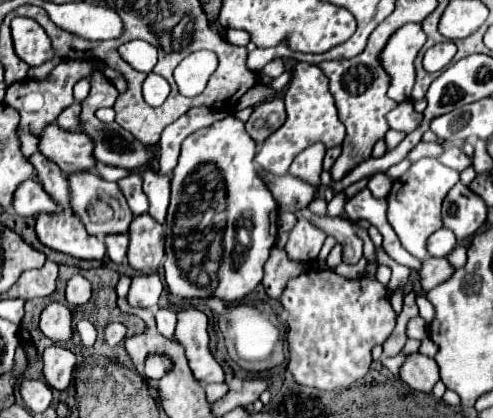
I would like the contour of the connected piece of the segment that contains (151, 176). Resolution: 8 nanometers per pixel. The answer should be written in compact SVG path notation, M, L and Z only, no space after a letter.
M145 168L141 172L143 176L143 192L147 192L149 198L149 214L163 222L169 206L169 176L157 174L153 168Z

